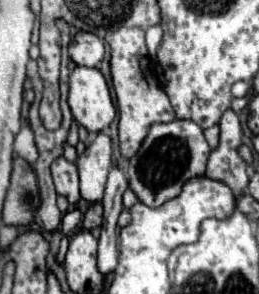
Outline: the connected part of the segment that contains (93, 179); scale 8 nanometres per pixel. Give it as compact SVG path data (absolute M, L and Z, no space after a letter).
M96 134L94 142L86 148L84 154L80 154L76 162L80 174L80 196L90 204L100 202L104 196L106 176L112 164L110 156L110 138L106 134Z

